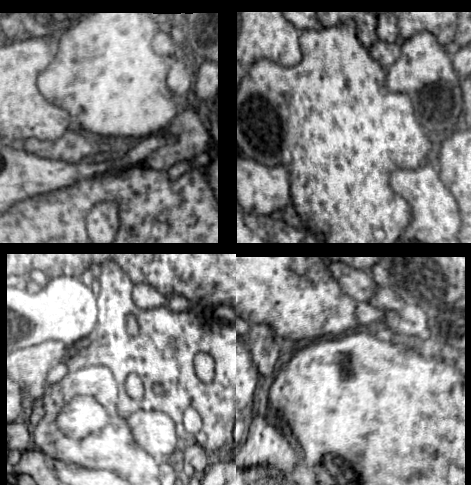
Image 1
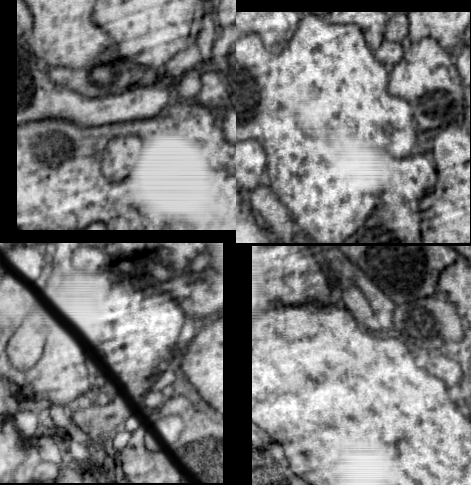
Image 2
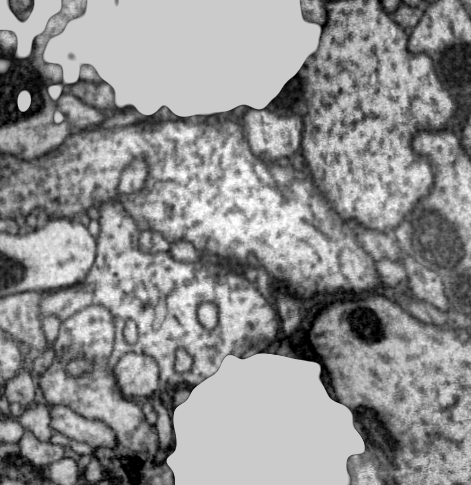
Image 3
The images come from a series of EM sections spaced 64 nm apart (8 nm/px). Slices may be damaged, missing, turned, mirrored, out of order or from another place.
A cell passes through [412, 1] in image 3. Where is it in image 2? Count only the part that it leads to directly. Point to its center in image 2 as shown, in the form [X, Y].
[398, 29]

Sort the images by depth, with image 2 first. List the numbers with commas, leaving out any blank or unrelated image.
2, 1, 3

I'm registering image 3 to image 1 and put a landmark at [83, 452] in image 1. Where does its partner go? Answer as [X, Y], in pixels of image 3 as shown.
[80, 400]

